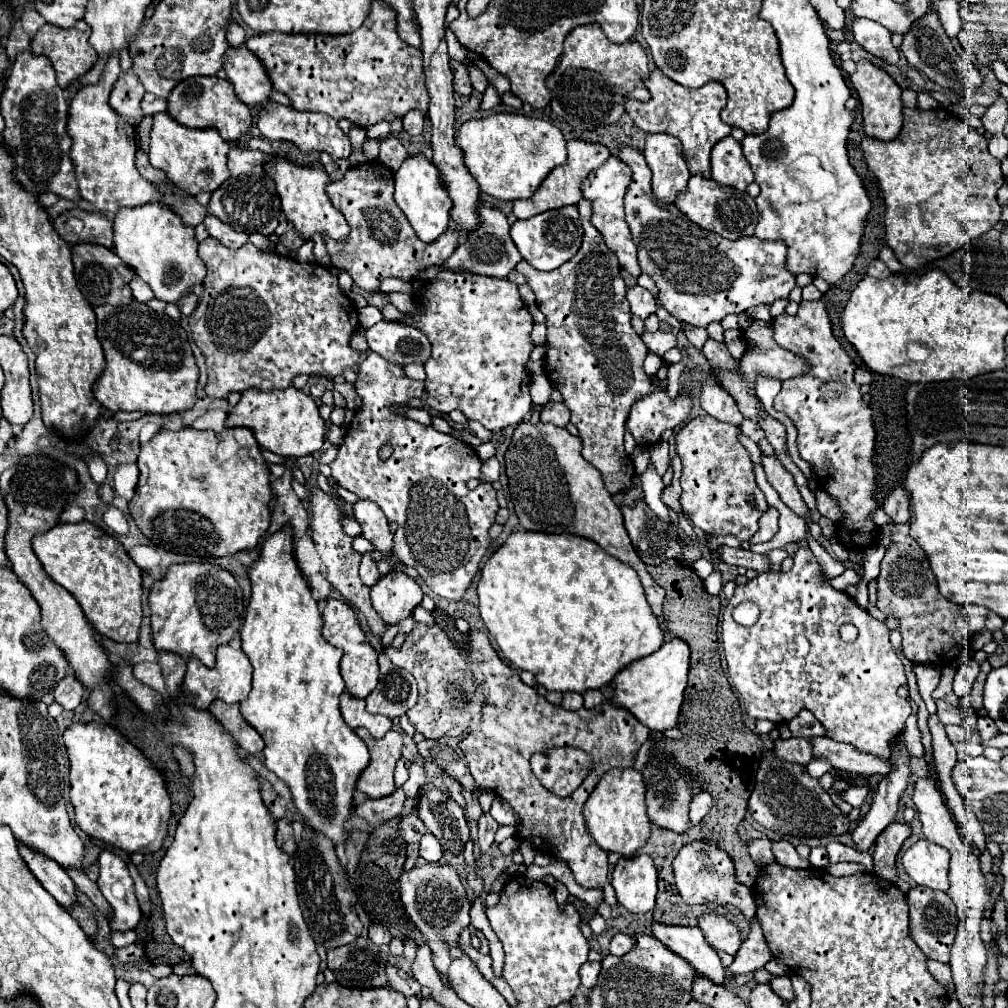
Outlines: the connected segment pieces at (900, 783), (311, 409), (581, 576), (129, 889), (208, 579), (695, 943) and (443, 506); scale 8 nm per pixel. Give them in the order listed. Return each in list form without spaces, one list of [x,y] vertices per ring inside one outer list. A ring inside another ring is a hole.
[[[904,741],[898,743],[896,751],[890,757],[890,763],[892,763],[892,771],[888,775],[884,775],[884,779],[880,781],[868,815],[860,821],[860,825],[852,833],[852,839],[854,839],[858,851],[868,851],[870,845],[876,843],[878,835],[890,823],[896,821],[900,797],[906,791],[908,777],[912,775],[910,751],[906,749]]]
[[[290,387],[284,391],[262,391],[248,389],[242,393],[238,405],[228,413],[226,427],[248,427],[254,431],[260,447],[284,455],[284,457],[304,457],[318,451],[324,445],[326,423],[318,413],[318,405],[304,391]]]
[[[528,531],[512,533],[506,539],[506,543],[486,561],[486,565],[482,569],[480,583],[478,583],[478,599],[480,599],[480,615],[482,615],[488,631],[496,639],[502,657],[508,659],[520,671],[530,671],[536,677],[536,681],[540,685],[544,685],[546,689],[550,689],[550,691],[584,693],[588,689],[602,689],[624,667],[628,667],[630,663],[634,663],[634,661],[638,661],[642,657],[652,655],[664,643],[664,633],[660,631],[660,625],[656,623],[656,617],[652,615],[650,603],[646,599],[646,593],[642,589],[642,583],[640,583],[636,571],[632,567],[628,567],[626,563],[616,561],[600,545],[596,545],[596,543],[584,539],[584,537],[576,537],[576,535],[550,535],[550,533],[528,533]]]
[[[102,851],[98,865],[100,865],[98,887],[114,909],[110,929],[112,931],[134,929],[142,917],[142,911],[140,911],[140,905],[134,893],[134,881],[130,877],[126,863],[118,855],[110,851]]]
[[[210,563],[170,565],[168,573],[150,589],[150,619],[156,651],[196,657],[206,667],[216,667],[216,649],[228,645],[244,623],[244,597],[234,575]]]
[[[652,925],[654,937],[668,945],[670,951],[686,959],[700,975],[708,977],[716,985],[726,985],[726,967],[722,965],[716,949],[708,945],[700,927],[682,927],[682,925]]]
[[[368,353],[360,363],[354,387],[362,399],[362,407],[354,413],[338,457],[330,463],[332,477],[338,485],[356,493],[360,499],[374,501],[388,521],[396,521],[400,527],[394,533],[394,553],[406,565],[416,567],[420,577],[436,595],[448,601],[460,601],[472,585],[472,579],[480,569],[480,561],[490,547],[488,529],[498,511],[496,489],[480,479],[482,461],[474,455],[470,445],[436,431],[432,425],[420,425],[418,421],[394,411],[394,407],[406,407],[408,399],[422,397],[424,393],[424,383],[408,379],[400,365],[388,363],[378,353]],[[386,443],[390,443],[394,451],[386,461],[382,461],[380,449]]]

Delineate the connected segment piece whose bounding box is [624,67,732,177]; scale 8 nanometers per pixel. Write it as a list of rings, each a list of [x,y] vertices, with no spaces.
[[[658,67],[650,73],[644,85],[648,87],[652,99],[650,101],[624,99],[626,113],[646,133],[668,133],[678,137],[684,147],[684,157],[690,173],[710,177],[710,151],[720,139],[732,133],[732,127],[720,119],[720,111],[726,105],[726,89],[718,81],[710,81],[700,89],[688,89],[666,77]]]

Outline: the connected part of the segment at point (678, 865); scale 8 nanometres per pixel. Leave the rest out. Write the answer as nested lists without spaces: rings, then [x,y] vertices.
[[[696,839],[686,843],[676,859],[672,861],[672,869],[674,869],[674,877],[676,877],[676,887],[682,895],[682,899],[688,905],[698,905],[698,903],[732,903],[734,907],[738,907],[746,917],[754,917],[756,913],[756,901],[752,897],[752,891],[736,881],[736,867],[732,857],[718,849],[714,843],[708,843],[704,839]]]

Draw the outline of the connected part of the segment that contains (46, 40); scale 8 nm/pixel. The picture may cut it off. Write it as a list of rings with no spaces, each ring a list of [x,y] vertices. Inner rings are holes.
[[[78,21],[70,29],[62,29],[58,25],[46,23],[32,37],[32,53],[34,55],[44,55],[44,57],[48,57],[52,61],[52,65],[56,69],[56,81],[64,89],[74,79],[84,75],[94,65],[94,61],[96,61],[96,49],[88,43],[88,37],[90,37],[90,27],[88,27],[86,21]]]

